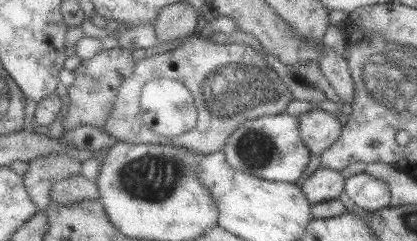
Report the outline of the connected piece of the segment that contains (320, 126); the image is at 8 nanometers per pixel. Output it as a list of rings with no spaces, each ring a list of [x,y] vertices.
[[[316,109],[296,118],[300,140],[310,155],[320,155],[340,137],[343,125],[335,114]]]

